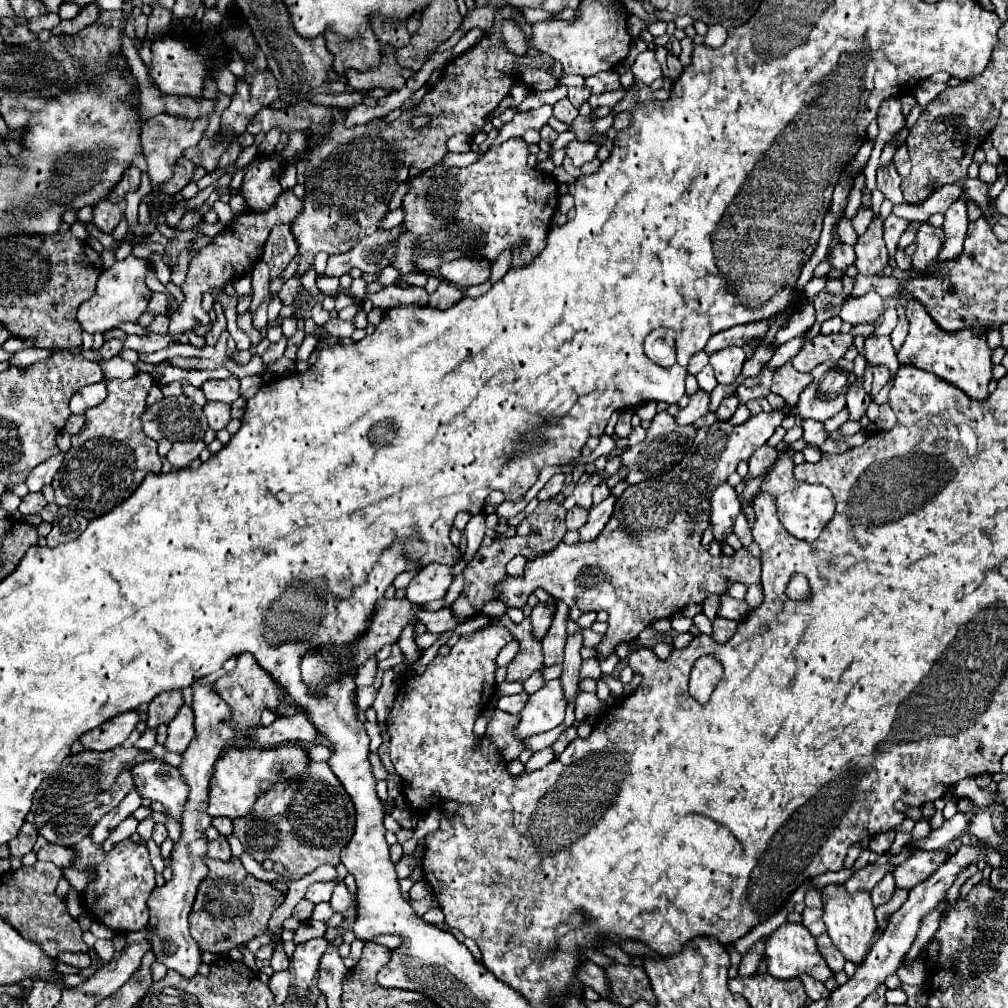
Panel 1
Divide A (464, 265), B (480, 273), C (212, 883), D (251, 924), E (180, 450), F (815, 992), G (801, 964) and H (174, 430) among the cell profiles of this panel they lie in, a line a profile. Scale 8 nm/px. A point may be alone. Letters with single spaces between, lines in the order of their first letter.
A B
C D
E
F
G
H

